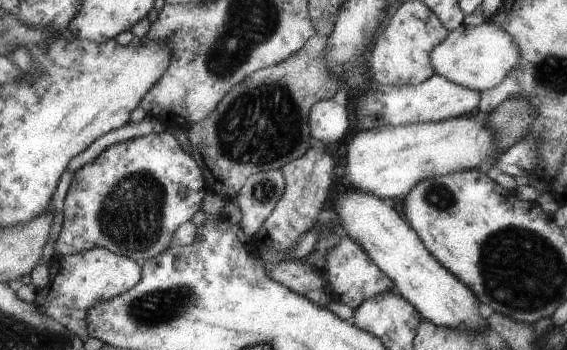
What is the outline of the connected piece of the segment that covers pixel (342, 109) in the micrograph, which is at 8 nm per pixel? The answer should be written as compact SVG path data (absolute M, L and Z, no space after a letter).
M335 100L317 102L308 120L313 140L337 146L337 142L341 142L351 130L349 116L349 108Z

